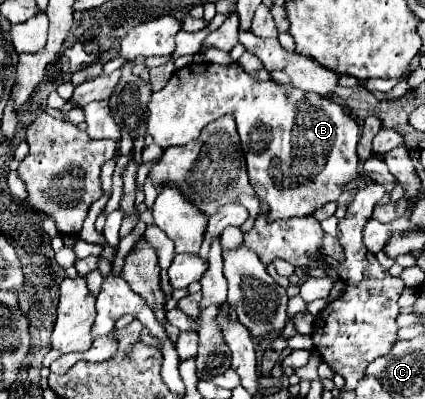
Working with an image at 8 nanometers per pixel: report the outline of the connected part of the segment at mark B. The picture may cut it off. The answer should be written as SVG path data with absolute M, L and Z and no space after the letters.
M188 64L182 70L176 70L160 92L152 94L148 110L148 134L152 134L154 142L164 150L196 140L200 136L200 130L214 122L214 118L232 112L244 148L248 180L258 200L268 206L268 220L308 216L324 204L336 202L342 194L344 184L362 182L362 160L356 156L360 128L348 114L344 114L338 102L298 88L280 86L272 80L260 82L240 66L224 68L218 64Z

